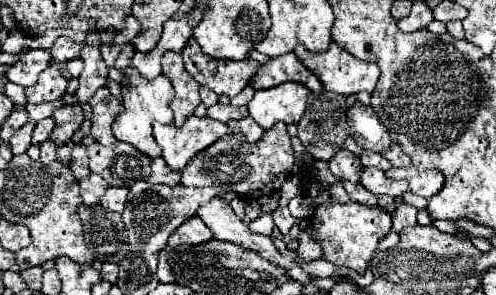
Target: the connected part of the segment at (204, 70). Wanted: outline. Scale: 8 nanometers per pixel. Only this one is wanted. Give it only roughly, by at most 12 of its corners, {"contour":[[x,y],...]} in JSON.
{"contour":[[190,39],[188,73],[216,95],[240,93],[260,69],[252,59],[206,61]]}

